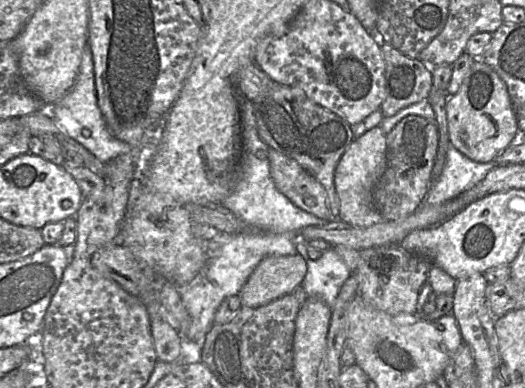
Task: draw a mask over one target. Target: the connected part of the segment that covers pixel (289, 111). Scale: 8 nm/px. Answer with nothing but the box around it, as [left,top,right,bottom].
[253,82,354,217]

